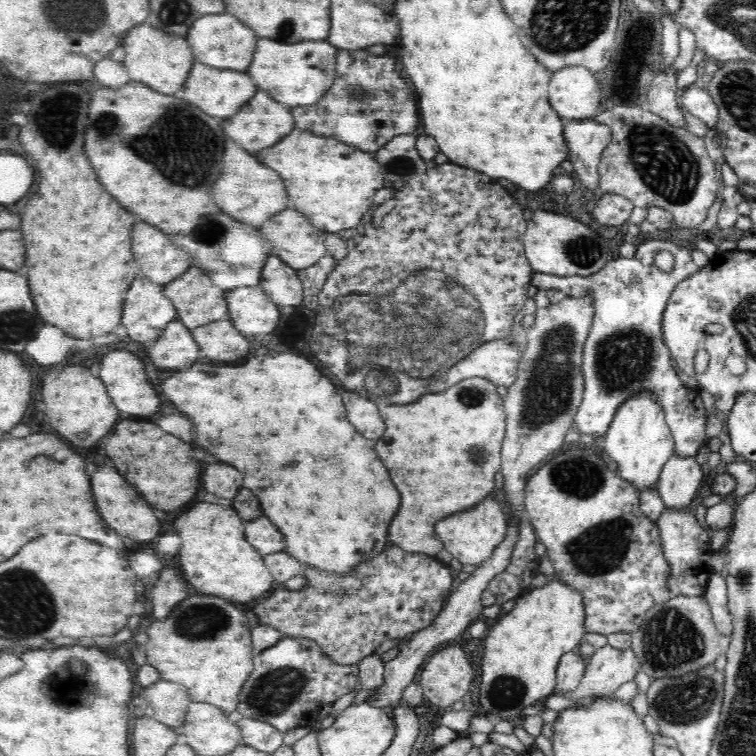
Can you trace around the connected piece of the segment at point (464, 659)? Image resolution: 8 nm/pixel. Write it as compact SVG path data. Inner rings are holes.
M458 644L446 646L442 650L435 650L419 670L420 686L424 692L424 698L432 705L450 710L453 704L463 701L470 692L474 680L474 668L470 663L469 649L460 648Z

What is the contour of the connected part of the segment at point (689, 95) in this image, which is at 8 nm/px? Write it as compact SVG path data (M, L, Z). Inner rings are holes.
M693 84L682 94L681 99L683 108L703 120L710 130L716 132L715 128L719 123L719 112L708 91L702 90L702 88Z

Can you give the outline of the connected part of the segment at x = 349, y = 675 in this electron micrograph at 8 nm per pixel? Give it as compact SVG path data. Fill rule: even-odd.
M306 637L280 639L273 647L256 654L253 665L255 669L243 685L237 710L246 719L274 725L282 736L289 730L309 726L313 712L352 692L359 677L358 665L338 664L322 652L315 640Z

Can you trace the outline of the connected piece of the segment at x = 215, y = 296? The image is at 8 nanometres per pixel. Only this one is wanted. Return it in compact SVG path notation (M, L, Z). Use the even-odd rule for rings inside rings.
M193 266L162 288L175 306L178 320L190 330L229 318L220 289L200 268Z

